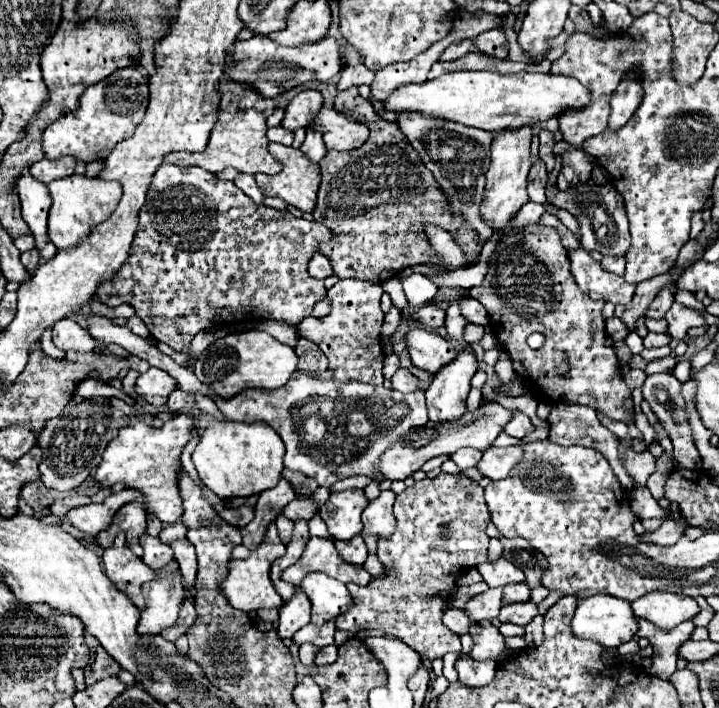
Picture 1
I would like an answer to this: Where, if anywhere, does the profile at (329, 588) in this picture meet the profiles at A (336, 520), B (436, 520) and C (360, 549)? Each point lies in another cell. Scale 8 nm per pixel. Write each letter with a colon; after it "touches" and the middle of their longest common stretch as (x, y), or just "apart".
A: apart
B: touches (349, 597)
C: apart

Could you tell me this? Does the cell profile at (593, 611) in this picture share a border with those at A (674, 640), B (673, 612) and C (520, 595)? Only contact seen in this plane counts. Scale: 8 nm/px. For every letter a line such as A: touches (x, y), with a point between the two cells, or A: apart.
A: touches (638, 626)
B: touches (633, 612)
C: apart

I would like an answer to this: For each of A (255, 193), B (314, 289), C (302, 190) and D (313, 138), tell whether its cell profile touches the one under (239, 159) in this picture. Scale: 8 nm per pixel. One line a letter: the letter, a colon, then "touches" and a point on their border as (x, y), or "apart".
A: touches (247, 173)
B: touches (190, 166)
C: touches (274, 158)
D: apart

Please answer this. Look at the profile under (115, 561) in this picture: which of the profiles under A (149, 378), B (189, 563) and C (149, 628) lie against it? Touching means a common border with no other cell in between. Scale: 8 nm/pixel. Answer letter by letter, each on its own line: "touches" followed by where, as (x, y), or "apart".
A: apart
B: apart
C: touches (141, 590)

